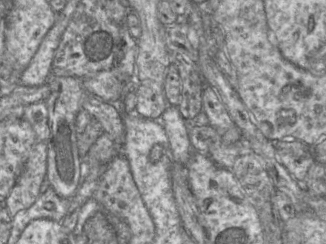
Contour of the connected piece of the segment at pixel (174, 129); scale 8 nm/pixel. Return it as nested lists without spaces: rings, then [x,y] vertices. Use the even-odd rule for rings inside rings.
[[[168,106],[161,116],[163,125],[169,139],[172,161],[186,165],[194,150],[189,140],[189,122],[180,114],[178,107]]]

